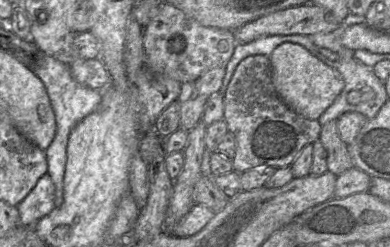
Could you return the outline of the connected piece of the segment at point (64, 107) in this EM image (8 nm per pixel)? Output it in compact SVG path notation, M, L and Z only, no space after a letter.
M38 51L33 67L28 67L43 83L55 115L56 132L50 146L45 150L47 173L50 175L54 188L54 205L59 207L63 202L64 174L67 159L67 144L72 129L86 116L94 112L100 105L102 91L90 89L79 84L72 76L65 63Z

